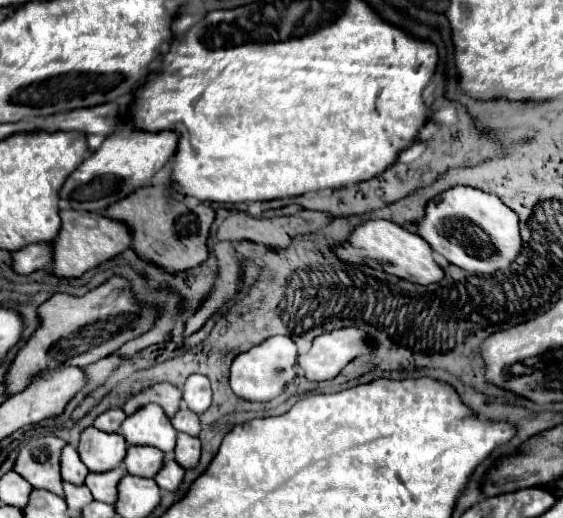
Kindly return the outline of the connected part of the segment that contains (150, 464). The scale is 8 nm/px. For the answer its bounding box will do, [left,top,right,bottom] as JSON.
[123,446,165,478]

